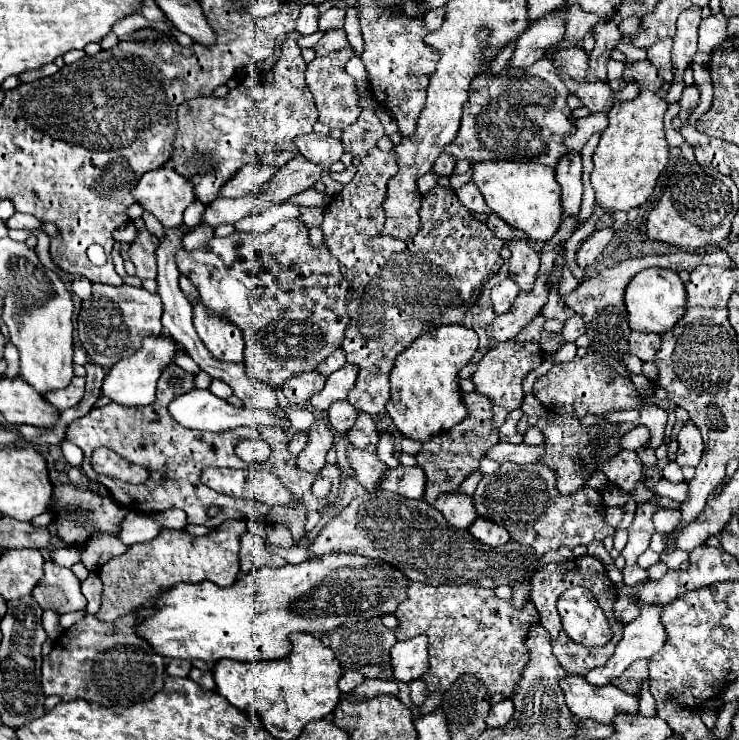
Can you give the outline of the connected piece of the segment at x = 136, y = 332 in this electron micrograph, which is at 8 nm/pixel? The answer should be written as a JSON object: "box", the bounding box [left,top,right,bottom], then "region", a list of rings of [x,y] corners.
{"box":[77,285,163,369],"region":[[[93,285],[91,299],[83,301],[79,317],[77,317],[77,333],[81,347],[89,355],[91,363],[111,369],[119,359],[133,355],[139,351],[145,337],[155,337],[163,333],[161,325],[163,301],[157,293],[147,289],[135,289],[129,285]]]}

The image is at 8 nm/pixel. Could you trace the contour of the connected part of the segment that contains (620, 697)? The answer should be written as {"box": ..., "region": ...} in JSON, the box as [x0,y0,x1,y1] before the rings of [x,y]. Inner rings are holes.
{"box":[561,675,639,723],"region":[[[567,675],[563,679],[561,687],[563,687],[565,699],[567,699],[567,707],[571,709],[575,719],[599,719],[599,723],[613,723],[613,717],[617,717],[621,713],[631,713],[631,715],[639,713],[639,697],[629,695],[629,693],[625,693],[613,685],[595,687],[579,675]]]}

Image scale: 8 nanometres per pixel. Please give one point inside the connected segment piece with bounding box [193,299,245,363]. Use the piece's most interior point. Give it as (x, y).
(221, 337)

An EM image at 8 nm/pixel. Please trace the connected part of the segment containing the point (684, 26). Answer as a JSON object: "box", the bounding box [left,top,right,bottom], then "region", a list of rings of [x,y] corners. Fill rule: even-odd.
{"box":[665,5,701,101],"region":[[[691,5],[689,9],[685,9],[679,19],[677,19],[677,33],[673,37],[673,83],[671,89],[667,91],[665,99],[671,101],[679,101],[681,99],[681,91],[685,87],[683,83],[683,71],[689,63],[693,63],[693,55],[697,51],[697,27],[701,21],[701,7],[699,5]]]}

